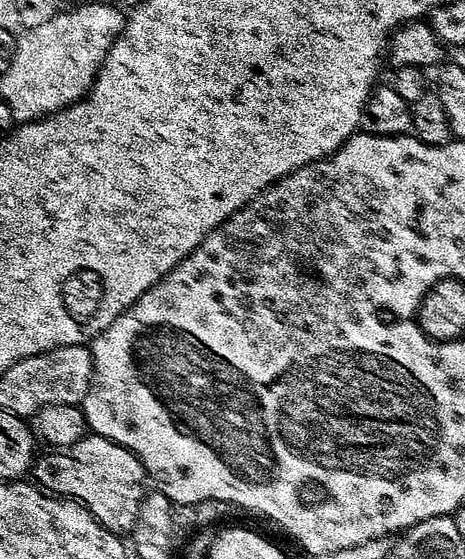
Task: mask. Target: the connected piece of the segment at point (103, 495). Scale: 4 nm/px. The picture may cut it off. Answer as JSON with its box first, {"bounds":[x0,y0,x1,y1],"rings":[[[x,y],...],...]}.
{"bounds":[35,436,149,535],"rings":[[[95,436],[83,438],[69,450],[57,450],[45,455],[35,463],[35,485],[53,496],[82,503],[111,534],[131,535],[140,518],[140,509],[144,507],[144,482],[149,481],[148,471],[138,456],[110,440]]]}

